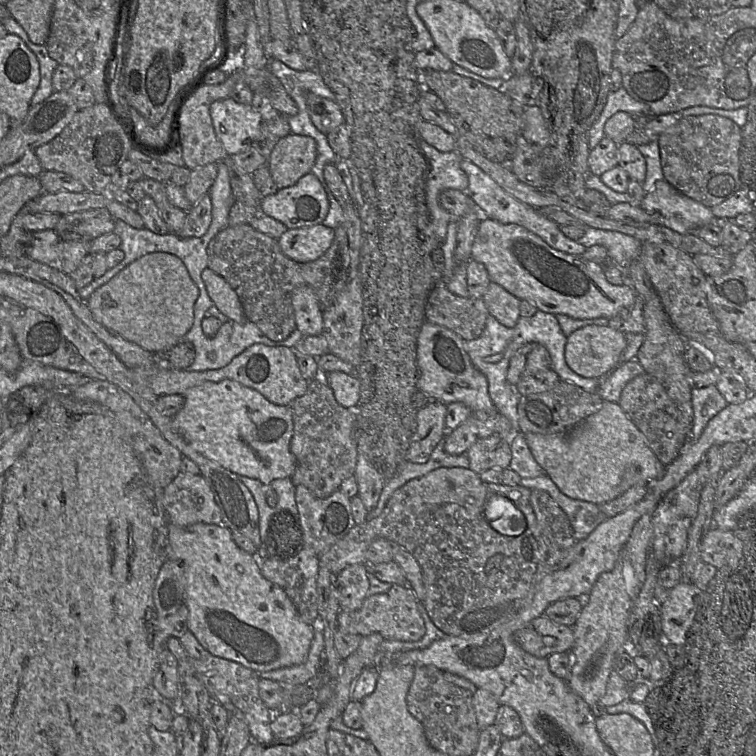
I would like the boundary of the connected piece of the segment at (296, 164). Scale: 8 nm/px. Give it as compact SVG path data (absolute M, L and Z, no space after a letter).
M289 133L273 147L267 165L271 176L279 189L293 186L305 174L311 172L317 158L316 141L306 135Z

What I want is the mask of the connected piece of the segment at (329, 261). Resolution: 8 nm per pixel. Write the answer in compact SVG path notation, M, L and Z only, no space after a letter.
M327 164L323 169L323 175L328 188L343 208L344 219L334 229L335 238L331 246L318 259L311 262L297 262L288 258L281 251L277 239L254 229L249 224L227 226L210 241L207 248L207 268L222 276L230 284L239 297L246 319L256 324L256 326L272 341L283 341L287 339L297 328L291 301L291 292L294 288L298 286L308 286L312 288L319 299L321 308L325 309L335 302L339 294L355 277L359 277L362 238L359 211L336 166L334 164Z

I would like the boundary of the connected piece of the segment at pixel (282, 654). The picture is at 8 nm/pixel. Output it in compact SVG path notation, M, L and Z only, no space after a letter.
M168 522L168 536L167 536L167 553L166 559L180 562L183 568L184 577L184 605L188 609L189 625L188 629L197 638L204 649L213 656L224 658L237 662L255 672L267 672L277 670L284 667L300 665L305 662L315 635L315 627L308 624L300 616L291 599L286 592L276 584L267 580L261 572L260 559L256 555L252 555L242 550L237 546L232 538L232 532L224 525L214 525L206 523L196 523L193 525L179 527Z

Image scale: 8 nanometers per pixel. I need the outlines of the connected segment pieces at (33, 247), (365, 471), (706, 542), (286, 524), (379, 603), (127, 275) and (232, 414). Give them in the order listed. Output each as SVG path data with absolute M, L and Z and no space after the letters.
M54 229L34 232L25 248L25 256L72 275L89 254L90 241L64 240Z
M360 452L354 475L358 484L358 497L368 511L374 509L387 479Z
M712 528L701 543L700 559L720 568L735 568L740 563L743 552L743 542L733 531Z
M287 511L276 513L270 520L260 552L264 556L288 559L303 548L303 534L298 520Z
M395 585L385 593L368 595L357 610L340 609L337 630L363 637L379 633L384 640L419 641L425 634L425 625L419 612L419 601L408 585Z
M146 254L109 282L96 289L86 303L94 319L150 353L166 353L186 335L194 323L199 288L176 255Z
M224 379L206 381L188 389L184 405L173 418L173 423L182 437L206 458L220 464L238 476L245 476L268 484L273 480L291 478L296 469L296 460L290 451L294 433L293 415L290 406L279 406L268 401L258 391L240 383Z

